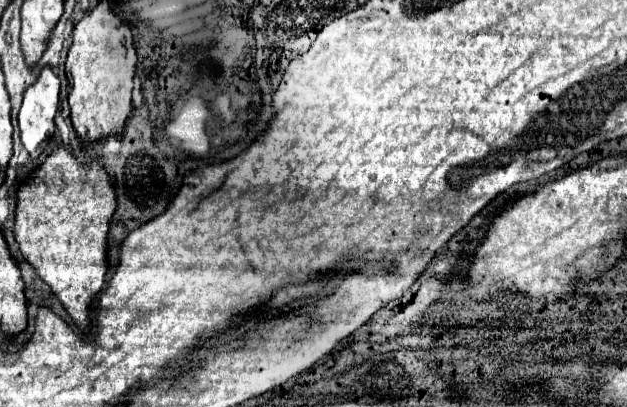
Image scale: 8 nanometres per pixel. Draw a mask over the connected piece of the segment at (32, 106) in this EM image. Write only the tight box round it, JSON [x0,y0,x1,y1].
[18,65,60,159]

